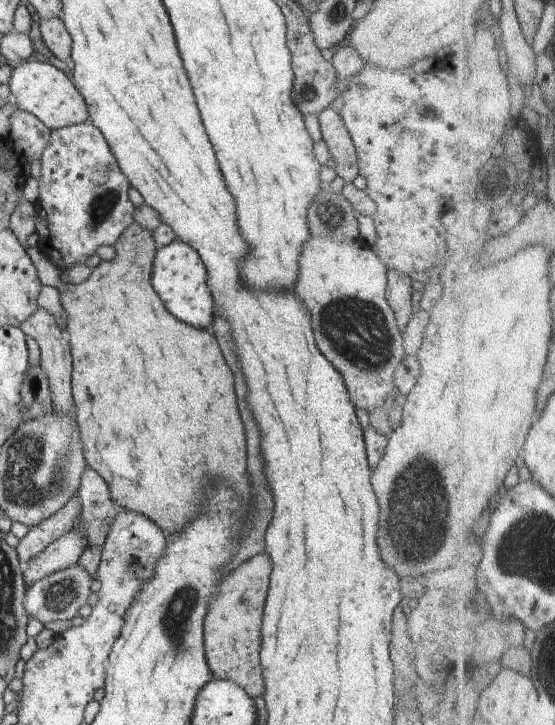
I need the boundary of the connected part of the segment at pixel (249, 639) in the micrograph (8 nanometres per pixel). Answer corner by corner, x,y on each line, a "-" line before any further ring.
258,554
242,563
236,572
228,575
218,586
210,612
204,620
204,652
208,668
216,679
236,682
250,698
264,695
264,680
260,668
262,608
268,592
270,578
268,554

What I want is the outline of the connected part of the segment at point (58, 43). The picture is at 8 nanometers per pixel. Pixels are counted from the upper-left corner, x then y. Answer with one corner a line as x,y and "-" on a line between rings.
61,18
41,20
39,30
41,40
46,44
46,48
57,59
69,63
71,59
72,40

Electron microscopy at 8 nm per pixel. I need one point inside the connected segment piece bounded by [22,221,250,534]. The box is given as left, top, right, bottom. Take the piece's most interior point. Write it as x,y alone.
151,392

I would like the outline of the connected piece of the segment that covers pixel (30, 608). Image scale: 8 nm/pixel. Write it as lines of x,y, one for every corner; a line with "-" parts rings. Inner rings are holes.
78,563
46,576
25,590
22,606
24,606
26,616
37,619
44,625
57,620
71,620
79,614
78,610
87,604
88,596
92,593
90,590
92,580
87,571

